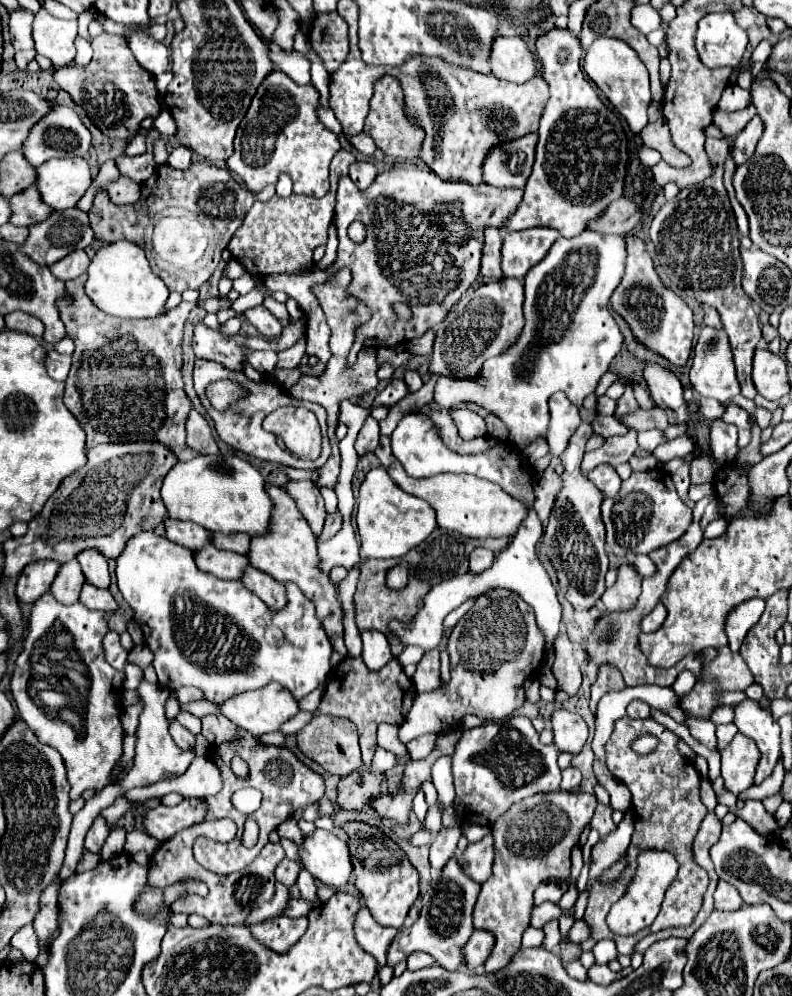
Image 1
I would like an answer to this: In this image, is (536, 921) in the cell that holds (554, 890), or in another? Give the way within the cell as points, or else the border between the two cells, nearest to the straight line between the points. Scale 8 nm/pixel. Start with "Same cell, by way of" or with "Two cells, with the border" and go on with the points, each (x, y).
Two cells, with the border (536, 906), (541, 905), (541, 903), (544, 902), (553, 902), (559, 904)

